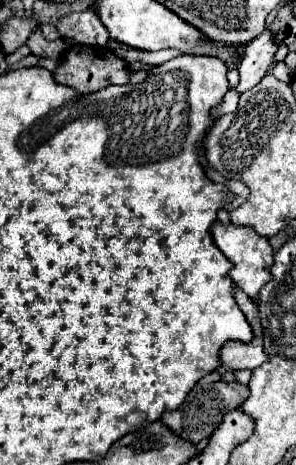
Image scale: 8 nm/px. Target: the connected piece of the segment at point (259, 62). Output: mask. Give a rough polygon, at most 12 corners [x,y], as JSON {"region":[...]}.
{"region":[[267,28],[247,44],[233,90],[251,90],[269,72],[277,44]]}

